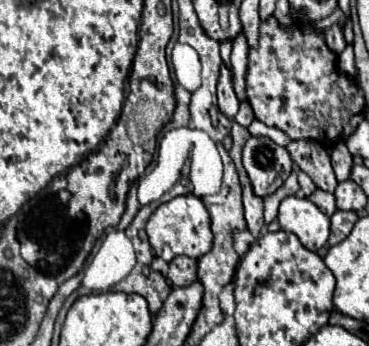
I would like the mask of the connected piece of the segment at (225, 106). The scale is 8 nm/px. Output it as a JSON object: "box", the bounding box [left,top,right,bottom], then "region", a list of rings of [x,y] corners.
{"box":[217,67,239,119],"region":[[[221,67],[221,77],[219,77],[219,83],[217,83],[217,99],[219,99],[219,109],[225,117],[233,119],[239,111],[239,101],[235,97],[235,91],[233,91],[233,77],[229,77],[229,69]]]}

